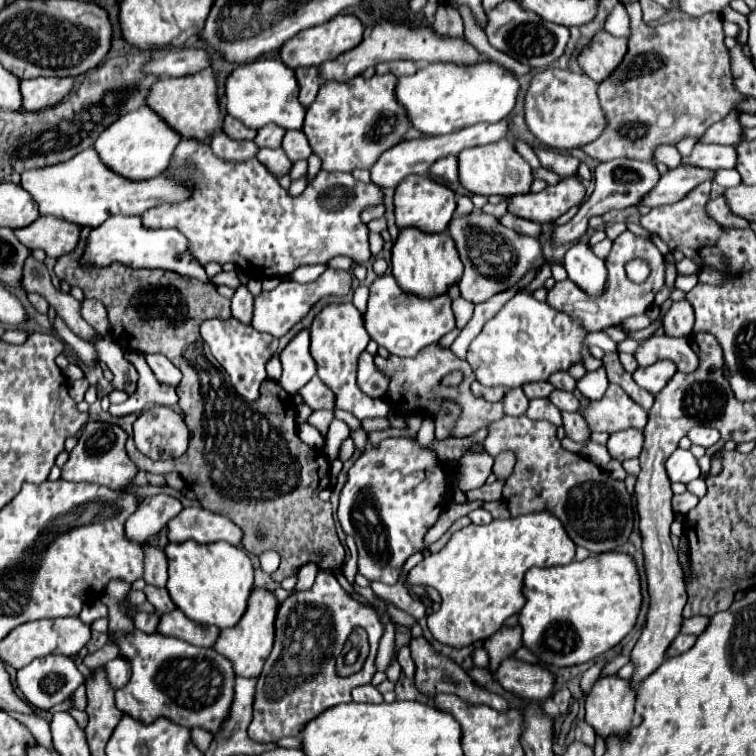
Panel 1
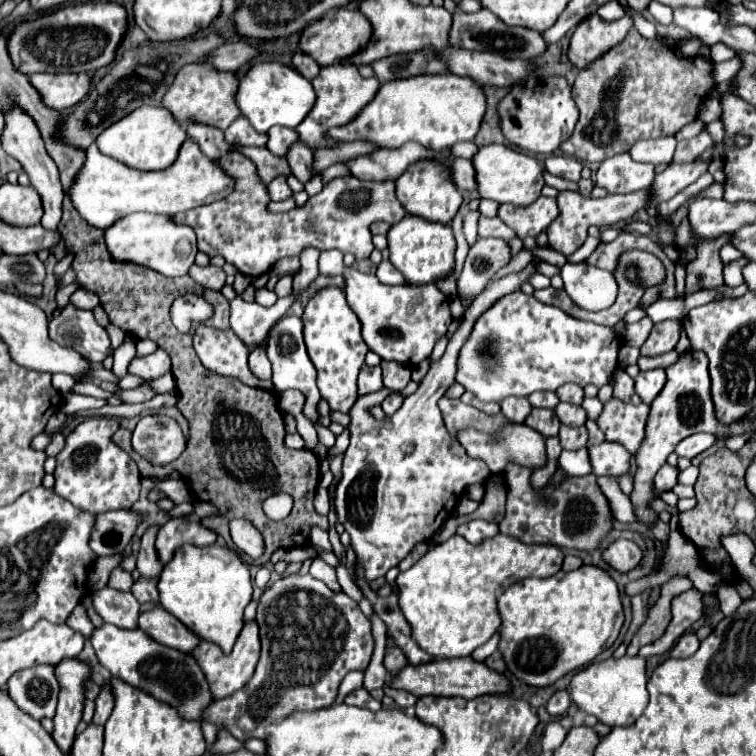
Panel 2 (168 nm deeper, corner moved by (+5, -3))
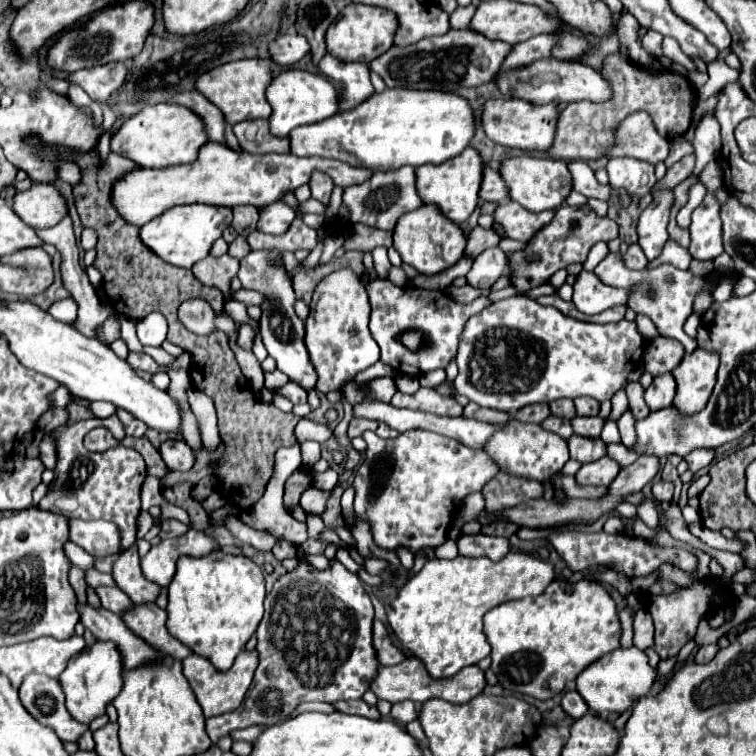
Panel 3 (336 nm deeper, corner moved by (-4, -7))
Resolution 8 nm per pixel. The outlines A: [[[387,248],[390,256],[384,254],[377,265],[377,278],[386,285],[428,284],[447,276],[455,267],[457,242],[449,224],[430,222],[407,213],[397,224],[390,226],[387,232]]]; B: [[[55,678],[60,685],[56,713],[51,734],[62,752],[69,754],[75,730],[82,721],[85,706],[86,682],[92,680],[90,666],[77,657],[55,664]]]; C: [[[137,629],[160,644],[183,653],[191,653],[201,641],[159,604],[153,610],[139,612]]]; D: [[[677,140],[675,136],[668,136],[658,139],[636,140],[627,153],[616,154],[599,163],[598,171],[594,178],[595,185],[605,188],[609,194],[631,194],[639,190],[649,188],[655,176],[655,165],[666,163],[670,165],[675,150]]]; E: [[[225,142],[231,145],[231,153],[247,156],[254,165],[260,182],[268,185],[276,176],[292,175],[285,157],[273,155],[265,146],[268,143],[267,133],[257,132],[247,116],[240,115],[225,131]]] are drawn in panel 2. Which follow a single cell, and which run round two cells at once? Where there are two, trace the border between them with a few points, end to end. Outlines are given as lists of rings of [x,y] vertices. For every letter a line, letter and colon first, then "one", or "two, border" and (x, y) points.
A: two, border (389, 258), (389, 261), (407, 282)
B: one
C: one
D: two, border (627, 152), (635, 161), (655, 164)
E: two, border (231, 145), (248, 146), (264, 147)

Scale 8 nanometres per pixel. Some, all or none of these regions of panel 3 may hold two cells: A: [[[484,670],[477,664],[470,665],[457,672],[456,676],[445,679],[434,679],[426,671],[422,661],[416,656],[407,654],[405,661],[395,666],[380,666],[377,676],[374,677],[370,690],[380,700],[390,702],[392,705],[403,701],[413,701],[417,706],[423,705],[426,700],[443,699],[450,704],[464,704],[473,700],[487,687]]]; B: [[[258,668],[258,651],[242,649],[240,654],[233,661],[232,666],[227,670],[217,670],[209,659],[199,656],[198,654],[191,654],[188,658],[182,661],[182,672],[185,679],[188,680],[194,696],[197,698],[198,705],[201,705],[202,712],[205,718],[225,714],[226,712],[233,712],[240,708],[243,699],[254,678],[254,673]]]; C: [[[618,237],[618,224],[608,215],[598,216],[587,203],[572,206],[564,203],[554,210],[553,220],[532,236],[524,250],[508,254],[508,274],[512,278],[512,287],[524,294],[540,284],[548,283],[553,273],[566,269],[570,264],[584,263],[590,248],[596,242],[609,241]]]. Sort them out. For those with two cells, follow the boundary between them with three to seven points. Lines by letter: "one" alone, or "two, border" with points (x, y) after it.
A: one
B: one
C: one

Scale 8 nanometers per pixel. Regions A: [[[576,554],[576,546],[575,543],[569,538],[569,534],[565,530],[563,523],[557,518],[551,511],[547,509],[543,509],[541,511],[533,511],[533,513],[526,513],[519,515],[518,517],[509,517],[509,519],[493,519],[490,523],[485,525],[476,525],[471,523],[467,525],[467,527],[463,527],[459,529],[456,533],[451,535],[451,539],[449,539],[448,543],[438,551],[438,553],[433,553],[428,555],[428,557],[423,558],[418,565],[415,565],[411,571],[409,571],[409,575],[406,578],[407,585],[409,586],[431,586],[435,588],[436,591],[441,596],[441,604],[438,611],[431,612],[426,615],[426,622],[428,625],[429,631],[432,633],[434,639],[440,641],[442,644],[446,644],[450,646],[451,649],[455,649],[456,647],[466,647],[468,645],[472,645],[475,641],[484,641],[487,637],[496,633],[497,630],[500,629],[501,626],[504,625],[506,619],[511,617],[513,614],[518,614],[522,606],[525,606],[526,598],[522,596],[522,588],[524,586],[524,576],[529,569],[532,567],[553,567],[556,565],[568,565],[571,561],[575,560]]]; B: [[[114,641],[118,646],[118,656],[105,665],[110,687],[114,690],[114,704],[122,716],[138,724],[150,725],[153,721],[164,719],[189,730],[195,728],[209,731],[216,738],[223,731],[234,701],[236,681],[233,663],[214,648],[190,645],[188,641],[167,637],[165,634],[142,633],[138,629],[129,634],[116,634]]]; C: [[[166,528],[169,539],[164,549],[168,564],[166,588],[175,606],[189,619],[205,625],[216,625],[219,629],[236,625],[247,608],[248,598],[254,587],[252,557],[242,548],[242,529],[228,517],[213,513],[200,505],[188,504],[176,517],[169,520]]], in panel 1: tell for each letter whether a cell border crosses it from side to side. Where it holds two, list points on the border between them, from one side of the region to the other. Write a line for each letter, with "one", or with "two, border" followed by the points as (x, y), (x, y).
A: one
B: two, border (118, 655), (122, 655), (130, 663), (131, 671), (129, 679), (114, 690)
C: two, border (169, 542), (182, 542), (187, 539), (202, 543), (224, 540), (230, 544), (241, 546)

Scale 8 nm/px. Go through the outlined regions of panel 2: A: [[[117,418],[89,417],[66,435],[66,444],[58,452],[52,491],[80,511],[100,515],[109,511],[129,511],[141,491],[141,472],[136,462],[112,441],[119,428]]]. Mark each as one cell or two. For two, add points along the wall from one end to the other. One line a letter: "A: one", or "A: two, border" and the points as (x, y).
A: one

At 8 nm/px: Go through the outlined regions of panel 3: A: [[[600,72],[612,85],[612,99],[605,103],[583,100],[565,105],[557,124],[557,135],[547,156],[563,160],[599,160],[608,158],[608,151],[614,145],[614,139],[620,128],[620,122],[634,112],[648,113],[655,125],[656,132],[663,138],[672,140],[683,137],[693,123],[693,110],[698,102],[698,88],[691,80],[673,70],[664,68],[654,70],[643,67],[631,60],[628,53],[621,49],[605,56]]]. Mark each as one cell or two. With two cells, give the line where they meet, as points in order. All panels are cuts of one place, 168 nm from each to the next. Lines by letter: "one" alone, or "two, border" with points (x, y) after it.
A: one

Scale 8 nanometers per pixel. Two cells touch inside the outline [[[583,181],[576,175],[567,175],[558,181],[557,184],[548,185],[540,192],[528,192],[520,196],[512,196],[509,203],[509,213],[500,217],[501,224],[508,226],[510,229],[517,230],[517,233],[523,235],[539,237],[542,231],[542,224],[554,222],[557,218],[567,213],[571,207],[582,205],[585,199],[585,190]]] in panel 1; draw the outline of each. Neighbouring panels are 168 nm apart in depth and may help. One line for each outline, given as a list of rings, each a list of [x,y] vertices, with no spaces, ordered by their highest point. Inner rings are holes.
[[[567,175],[557,184],[548,185],[540,192],[512,196],[509,213],[539,224],[551,223],[571,207],[584,203],[585,188],[583,181],[576,175]]]
[[[511,213],[500,217],[499,221],[510,229],[517,230],[517,233],[532,237],[539,237],[541,235],[542,224],[535,221],[528,221],[525,218],[517,217],[517,215],[512,215]]]

